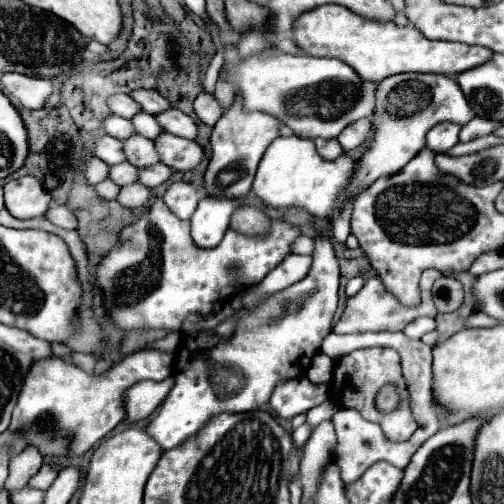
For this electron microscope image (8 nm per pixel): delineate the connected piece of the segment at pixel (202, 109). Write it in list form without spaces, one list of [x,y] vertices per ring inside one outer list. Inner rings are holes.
[[[203,91],[203,93],[199,93],[197,99],[195,99],[195,113],[197,113],[197,117],[199,117],[203,123],[207,123],[209,127],[213,127],[215,121],[223,115],[223,107],[221,107],[219,101],[215,99],[215,95]]]

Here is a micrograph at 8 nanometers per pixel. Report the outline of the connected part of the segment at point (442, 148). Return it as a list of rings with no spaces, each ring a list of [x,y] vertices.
[[[439,123],[427,133],[427,147],[433,153],[445,153],[455,143],[459,143],[459,131],[461,131],[461,125],[457,123]]]

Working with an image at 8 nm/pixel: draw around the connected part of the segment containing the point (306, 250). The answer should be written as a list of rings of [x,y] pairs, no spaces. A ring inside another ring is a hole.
[[[303,235],[303,237],[299,237],[299,239],[295,241],[293,251],[295,251],[295,253],[301,253],[301,255],[311,255],[311,253],[313,253],[313,247],[315,247],[315,239]]]

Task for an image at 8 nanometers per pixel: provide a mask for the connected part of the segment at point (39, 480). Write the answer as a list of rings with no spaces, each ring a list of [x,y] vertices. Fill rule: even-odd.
[[[43,465],[43,467],[37,471],[37,475],[31,477],[29,485],[35,487],[35,489],[47,489],[47,487],[53,483],[55,477],[57,477],[57,471],[55,471],[53,467],[49,467],[49,465]]]

